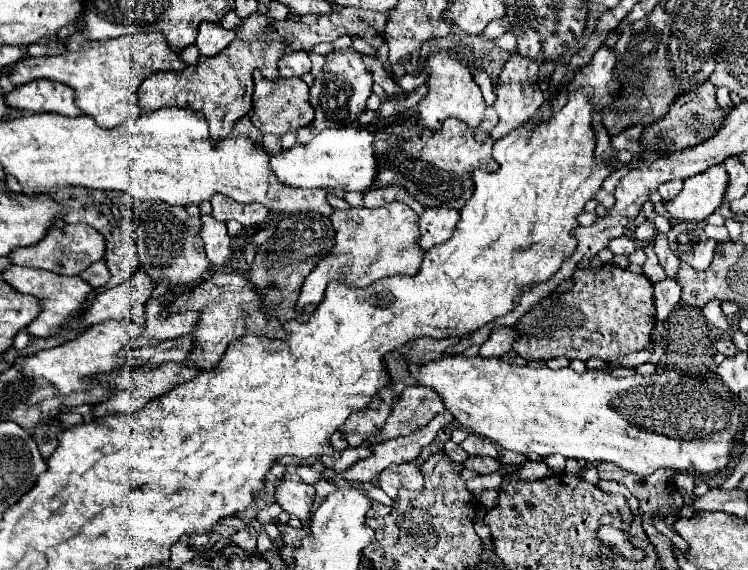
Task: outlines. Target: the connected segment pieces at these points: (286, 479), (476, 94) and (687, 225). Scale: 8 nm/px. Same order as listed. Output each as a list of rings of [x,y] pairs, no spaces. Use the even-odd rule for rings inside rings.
[[[285,474],[275,490],[275,500],[287,514],[297,516],[303,524],[309,524],[313,510],[313,494],[313,486],[305,484],[295,474]]]
[[[455,46],[455,48],[449,48],[449,50],[431,52],[429,58],[427,58],[427,72],[429,72],[427,80],[425,80],[427,96],[417,106],[419,108],[417,122],[425,128],[435,130],[449,116],[467,122],[471,128],[477,128],[483,122],[487,104],[483,100],[479,86],[473,80],[473,66],[471,66],[469,60],[455,54],[455,50],[469,50],[469,46]]]
[[[679,222],[669,230],[671,250],[681,262],[687,262],[695,270],[705,270],[713,256],[717,242],[705,236],[705,222]]]

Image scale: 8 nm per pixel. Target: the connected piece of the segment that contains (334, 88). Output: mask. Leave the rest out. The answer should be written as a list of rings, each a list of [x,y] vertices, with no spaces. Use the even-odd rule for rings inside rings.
[[[343,50],[327,54],[327,62],[323,70],[315,76],[311,86],[311,106],[315,108],[315,120],[329,120],[331,124],[347,126],[357,120],[357,116],[365,110],[365,102],[371,94],[371,74],[361,62],[361,52]]]

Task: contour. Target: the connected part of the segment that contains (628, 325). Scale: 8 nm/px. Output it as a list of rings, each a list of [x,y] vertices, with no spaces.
[[[605,264],[601,270],[575,270],[575,286],[565,294],[551,294],[533,306],[517,326],[523,338],[513,344],[515,352],[527,362],[551,360],[565,356],[583,360],[597,356],[605,362],[615,356],[625,356],[649,346],[649,334],[655,324],[653,284],[643,274],[621,270],[615,264]]]

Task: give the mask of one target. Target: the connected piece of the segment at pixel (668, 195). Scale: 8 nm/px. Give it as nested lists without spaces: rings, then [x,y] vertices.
[[[673,180],[673,182],[661,184],[661,186],[659,186],[659,194],[663,196],[665,202],[669,202],[669,200],[673,200],[673,198],[681,192],[681,188],[683,188],[683,182],[681,182],[681,180]]]

